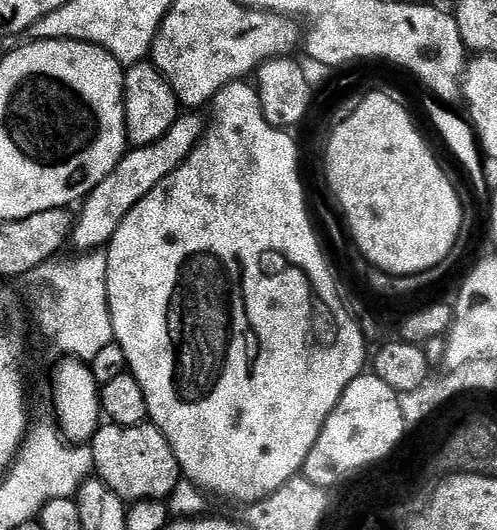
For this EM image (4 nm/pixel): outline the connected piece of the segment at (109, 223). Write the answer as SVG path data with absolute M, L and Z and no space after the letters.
M184 112L176 122L156 142L149 146L138 146L129 149L124 159L116 165L114 172L102 180L92 190L87 198L83 199L79 207L80 218L75 219L70 235L71 245L87 252L107 247L114 232L120 227L120 221L129 211L141 202L166 176L170 176L188 158L188 154L195 148L197 142L204 136L206 129L205 119L200 119L196 112Z

